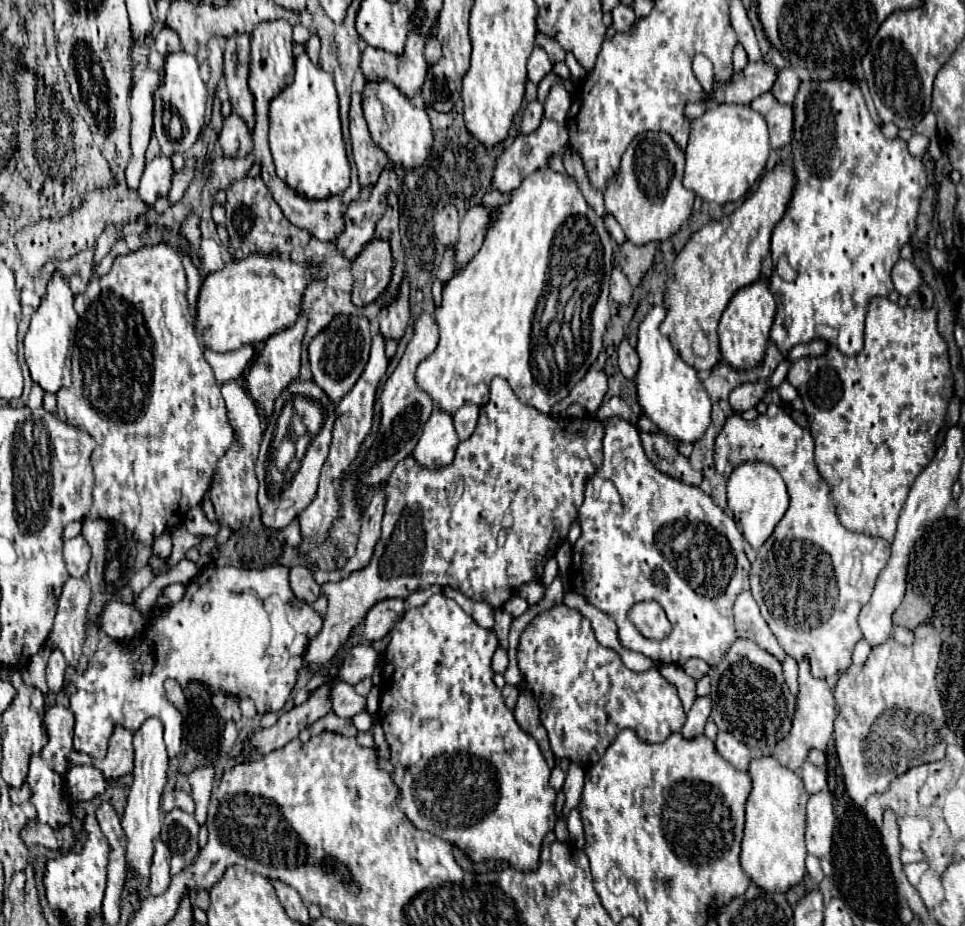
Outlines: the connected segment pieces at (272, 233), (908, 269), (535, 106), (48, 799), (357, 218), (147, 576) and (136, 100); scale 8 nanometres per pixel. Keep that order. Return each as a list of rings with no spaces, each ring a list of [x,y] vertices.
[[[245,177],[243,181],[235,181],[227,189],[227,233],[231,239],[233,249],[241,249],[245,255],[259,253],[259,255],[269,255],[269,253],[289,253],[299,245],[307,245],[309,233],[305,229],[299,229],[289,223],[289,219],[283,215],[281,207],[273,201],[267,185],[263,183],[261,177]]]
[[[899,259],[897,265],[893,267],[893,283],[895,283],[895,291],[899,295],[909,297],[911,293],[915,293],[923,285],[923,275],[913,261]]]
[[[531,101],[523,113],[523,123],[521,123],[521,131],[525,135],[533,133],[539,125],[541,125],[541,119],[543,119],[543,105],[539,101]]]
[[[39,755],[31,757],[27,783],[31,787],[31,805],[41,823],[61,829],[71,821],[71,805],[65,797],[63,777],[57,775]]]
[[[385,169],[367,201],[359,199],[347,205],[343,213],[345,229],[337,235],[333,243],[349,261],[353,261],[361,253],[361,249],[373,239],[375,223],[385,211],[387,193],[389,193],[389,179],[387,179],[387,169]]]
[[[143,567],[141,571],[137,571],[131,579],[129,579],[129,587],[131,587],[131,593],[133,593],[133,599],[139,597],[139,593],[153,581],[153,571],[149,567]]]
[[[153,50],[144,68],[136,69],[131,91],[131,151],[133,157],[125,171],[129,187],[139,187],[139,179],[145,167],[145,149],[149,145],[151,127],[153,127],[153,103],[155,91],[164,79],[164,58]]]

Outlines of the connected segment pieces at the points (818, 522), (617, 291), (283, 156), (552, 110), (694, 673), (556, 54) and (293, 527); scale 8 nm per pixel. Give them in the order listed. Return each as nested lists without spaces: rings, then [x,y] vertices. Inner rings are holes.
[[[769,405],[767,411],[753,421],[745,421],[741,415],[733,413],[731,417],[727,417],[721,433],[715,439],[715,471],[721,473],[725,479],[729,479],[731,471],[739,463],[755,461],[773,465],[781,473],[789,493],[789,509],[777,523],[773,535],[757,551],[757,559],[751,565],[751,593],[761,609],[761,615],[769,623],[771,631],[779,639],[785,653],[795,657],[797,661],[807,659],[813,677],[817,679],[833,677],[851,667],[851,651],[855,643],[863,637],[857,623],[857,615],[873,593],[877,575],[881,573],[891,555],[891,545],[881,537],[869,537],[863,533],[847,531],[839,523],[833,511],[829,487],[821,479],[813,461],[813,439],[809,429],[799,427],[777,405]],[[809,551],[821,551],[825,559],[817,559],[813,563],[813,559],[809,559],[811,557]]]
[[[613,267],[613,275],[611,275],[611,299],[619,305],[627,305],[631,301],[631,293],[633,287],[629,285],[629,281],[625,279],[623,271],[619,267]]]
[[[301,53],[295,59],[295,81],[269,101],[269,147],[277,177],[289,183],[289,187],[295,187],[301,195],[309,199],[327,199],[331,195],[343,193],[349,187],[349,161],[341,135],[339,103],[333,77],[319,65],[313,65],[307,53]]]
[[[553,85],[545,103],[545,117],[557,123],[565,123],[569,105],[571,105],[571,95],[561,85]]]
[[[689,659],[683,665],[683,669],[685,669],[687,675],[691,675],[697,681],[697,679],[701,679],[701,675],[705,675],[709,671],[709,665],[705,661],[701,661],[701,659]]]
[[[537,35],[537,43],[547,51],[547,55],[549,55],[549,59],[555,63],[555,61],[565,61],[565,51],[563,51],[563,47],[555,41],[555,39],[549,39],[549,37],[545,37],[545,35]]]
[[[293,519],[285,529],[283,529],[285,541],[293,547],[297,547],[301,543],[301,529],[299,529],[299,519]]]

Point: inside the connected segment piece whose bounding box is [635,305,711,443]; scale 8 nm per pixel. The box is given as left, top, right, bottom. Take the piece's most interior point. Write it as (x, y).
(669, 391)

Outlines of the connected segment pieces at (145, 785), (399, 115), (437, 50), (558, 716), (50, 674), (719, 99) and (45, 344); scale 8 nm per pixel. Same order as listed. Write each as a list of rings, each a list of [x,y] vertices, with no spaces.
[[[149,717],[133,735],[133,749],[135,749],[135,769],[133,769],[133,785],[129,787],[129,799],[125,807],[125,815],[121,819],[127,835],[127,863],[131,869],[133,879],[129,881],[129,891],[143,889],[149,881],[149,865],[153,857],[153,839],[159,835],[159,807],[161,807],[161,793],[167,783],[167,769],[169,769],[169,755],[163,741],[163,723],[157,717]]]
[[[367,83],[363,95],[363,111],[373,141],[387,153],[387,157],[397,167],[405,171],[419,169],[431,157],[433,149],[433,131],[425,107],[405,99],[405,95],[401,95],[397,87],[393,87],[393,83]]]
[[[429,37],[427,43],[425,43],[425,51],[423,51],[423,55],[425,55],[425,61],[427,61],[429,65],[437,63],[437,61],[441,59],[441,43],[437,43],[435,37]]]
[[[555,605],[527,625],[519,639],[517,663],[539,705],[557,759],[567,757],[589,767],[623,729],[637,731],[647,743],[661,743],[685,723],[677,689],[659,673],[661,665],[643,673],[627,669],[619,653],[597,643],[591,623],[567,605]]]
[[[53,651],[49,657],[49,665],[47,665],[47,687],[49,687],[51,695],[57,695],[63,689],[65,669],[67,669],[67,663],[65,663],[61,651]]]
[[[747,63],[741,71],[733,73],[729,81],[715,81],[709,93],[703,93],[703,103],[739,103],[749,105],[755,97],[771,91],[777,67],[769,63]]]
[[[53,273],[47,295],[35,311],[25,335],[25,361],[29,365],[31,379],[45,393],[57,393],[63,387],[71,387],[71,341],[75,339],[77,321],[79,317],[73,309],[73,293],[69,283],[59,273]]]

